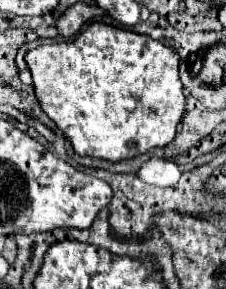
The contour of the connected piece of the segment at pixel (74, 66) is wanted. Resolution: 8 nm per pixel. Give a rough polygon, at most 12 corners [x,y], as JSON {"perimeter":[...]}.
{"perimeter":[[92,22],[30,50],[42,110],[76,154],[174,140],[178,54]]}

